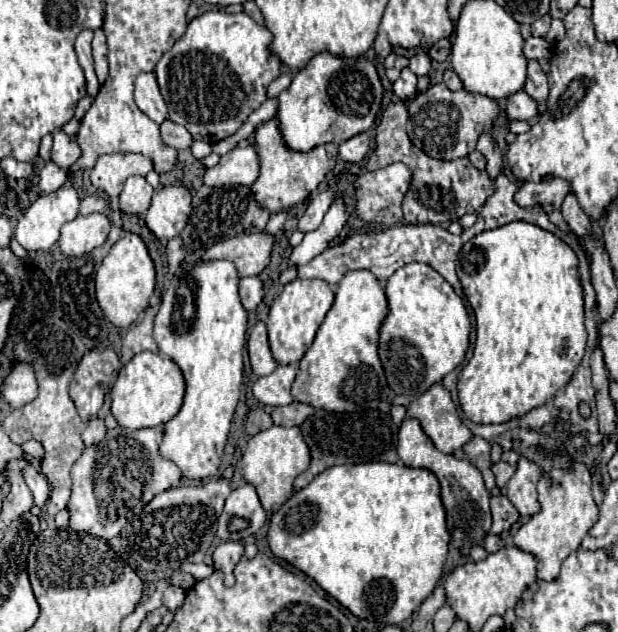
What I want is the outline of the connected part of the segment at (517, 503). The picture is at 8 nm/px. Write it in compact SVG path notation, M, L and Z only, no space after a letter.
M520 459L516 473L512 475L512 479L506 485L510 503L524 517L538 513L538 509L540 509L540 503L536 499L538 479L540 479L540 467L534 465L532 461L528 461L528 459Z

